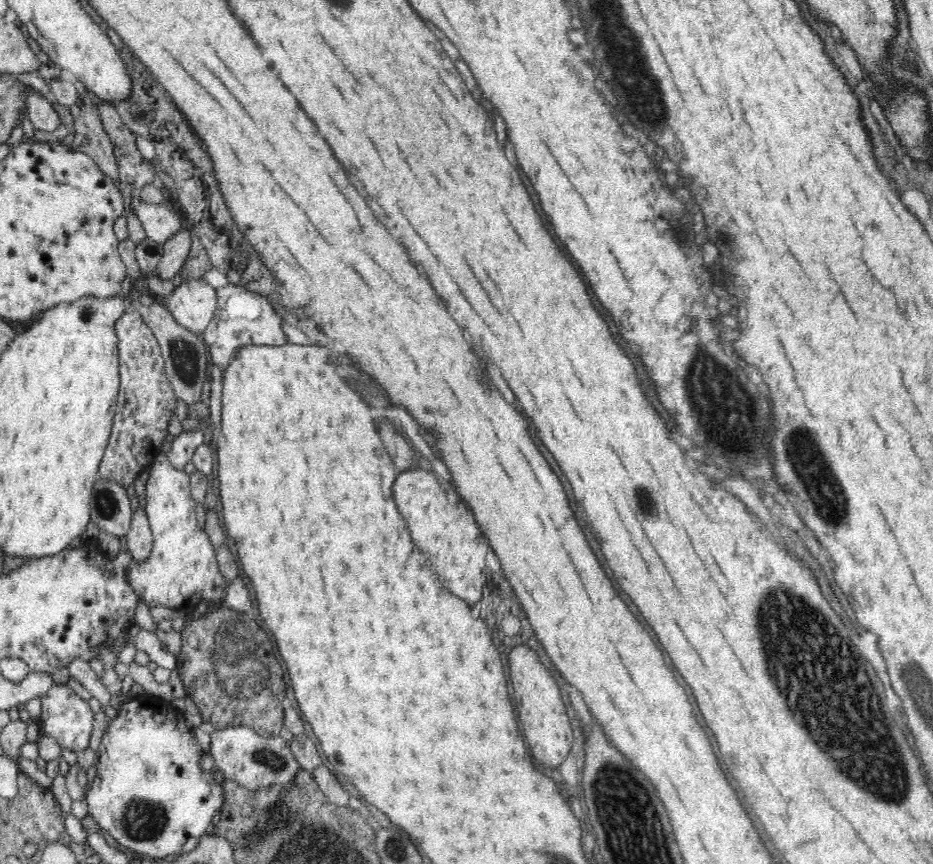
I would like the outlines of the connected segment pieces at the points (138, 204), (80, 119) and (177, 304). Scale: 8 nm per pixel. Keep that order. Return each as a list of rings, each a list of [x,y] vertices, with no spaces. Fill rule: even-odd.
[[[132,194],[130,210],[136,213],[142,222],[146,236],[161,245],[184,228],[182,217],[170,209],[169,202],[162,205],[146,203],[140,201],[138,194]]]
[[[83,86],[80,89],[83,97],[78,110],[74,112],[74,147],[92,157],[100,170],[118,186],[119,168],[113,146],[98,115],[97,100]]]
[[[202,278],[184,279],[164,300],[178,325],[198,335],[210,325],[217,310],[217,294]]]

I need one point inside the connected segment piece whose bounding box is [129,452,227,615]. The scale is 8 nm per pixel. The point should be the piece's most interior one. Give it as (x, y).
(182, 569)

